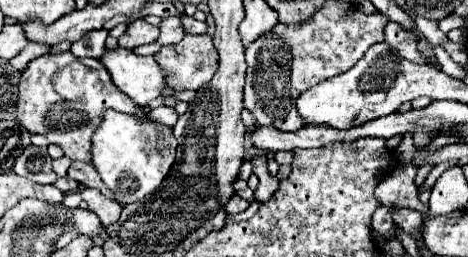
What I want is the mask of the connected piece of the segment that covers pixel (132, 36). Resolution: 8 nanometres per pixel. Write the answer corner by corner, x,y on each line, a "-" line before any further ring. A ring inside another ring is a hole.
138,19
138,21
130,23
130,27
126,29
124,35
118,37
118,45
124,47
124,49
134,49
138,45
156,41
158,35
160,35
160,29
158,27
148,25
144,19

